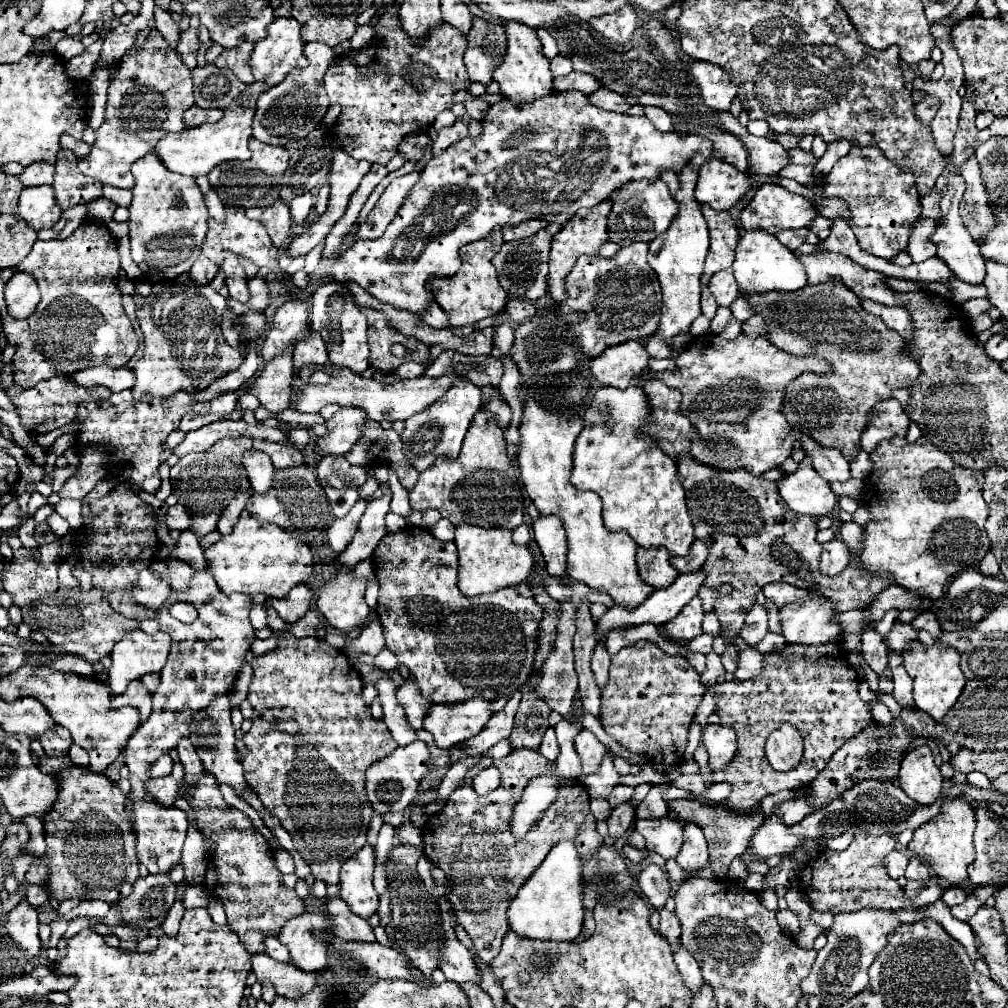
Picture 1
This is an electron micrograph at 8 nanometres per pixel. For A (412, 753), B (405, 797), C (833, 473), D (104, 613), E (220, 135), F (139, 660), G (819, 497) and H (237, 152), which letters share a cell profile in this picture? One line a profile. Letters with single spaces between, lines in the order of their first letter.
A B
C
D
E H
F
G

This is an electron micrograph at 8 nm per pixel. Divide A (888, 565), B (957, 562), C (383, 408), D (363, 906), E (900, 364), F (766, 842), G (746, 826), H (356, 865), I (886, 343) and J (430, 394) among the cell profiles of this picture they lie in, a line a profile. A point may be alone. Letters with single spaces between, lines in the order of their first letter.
A B
C J
D H
E I
F
G

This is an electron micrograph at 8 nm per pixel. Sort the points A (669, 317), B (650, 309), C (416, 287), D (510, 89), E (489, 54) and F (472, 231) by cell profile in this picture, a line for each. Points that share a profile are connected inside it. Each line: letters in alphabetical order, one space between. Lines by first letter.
A
B
C F
D
E

